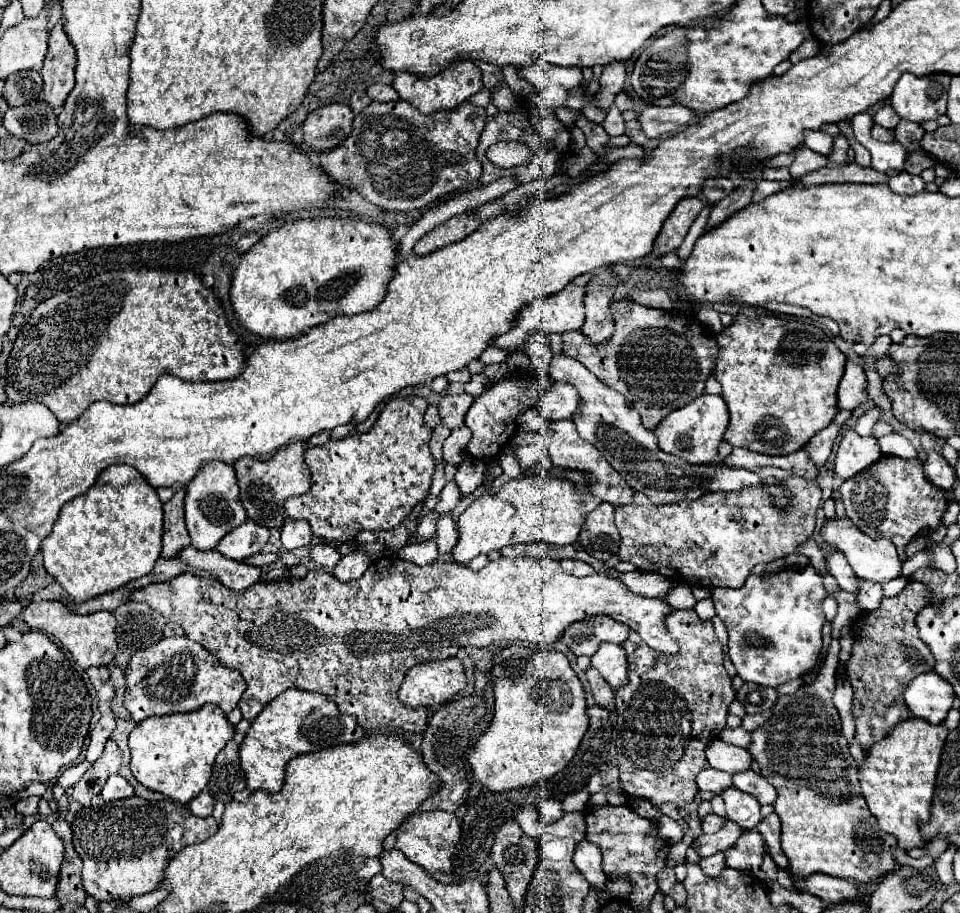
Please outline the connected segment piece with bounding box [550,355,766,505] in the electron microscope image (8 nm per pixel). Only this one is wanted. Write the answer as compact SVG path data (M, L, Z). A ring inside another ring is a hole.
M556 355L550 365L550 375L558 381L572 383L580 393L578 413L574 413L572 417L580 437L592 443L634 491L646 493L654 503L660 505L674 501L674 491L686 493L688 499L698 499L700 495L710 491L740 491L746 485L752 487L758 483L766 483L746 469L730 469L726 465L716 463L690 465L688 461L682 461L676 455L664 453L656 445L654 433L646 431L640 423L640 415L626 405L626 399L608 385L602 385L580 361Z

